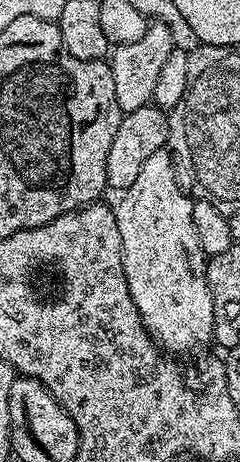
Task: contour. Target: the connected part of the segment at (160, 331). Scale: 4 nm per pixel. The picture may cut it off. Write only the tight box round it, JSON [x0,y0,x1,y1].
[114,148,213,355]

